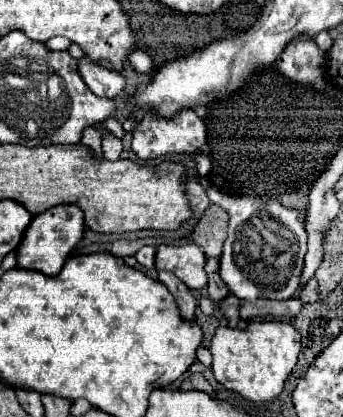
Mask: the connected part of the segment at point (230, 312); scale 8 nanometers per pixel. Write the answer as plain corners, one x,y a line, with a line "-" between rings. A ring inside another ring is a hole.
232,293
218,303
218,311
226,317
226,321
228,321
230,327
236,327
242,321
240,319
240,299
234,297

